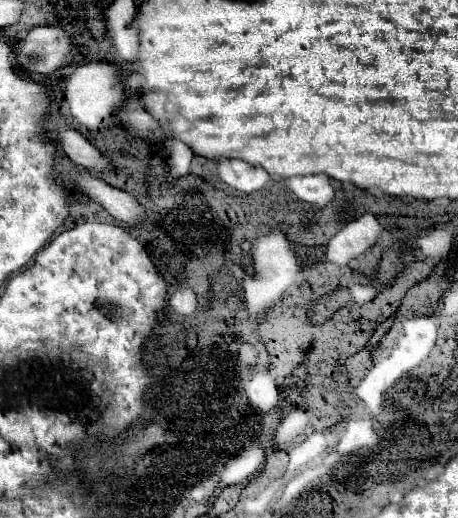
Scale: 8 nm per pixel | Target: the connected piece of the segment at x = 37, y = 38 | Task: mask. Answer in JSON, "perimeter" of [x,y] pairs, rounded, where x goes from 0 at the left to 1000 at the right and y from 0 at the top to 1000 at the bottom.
{"perimeter":[[[81,50],[37,93],[37,120],[68,143],[111,143],[146,120],[151,97],[155,66],[146,58],[129,50]]]}

